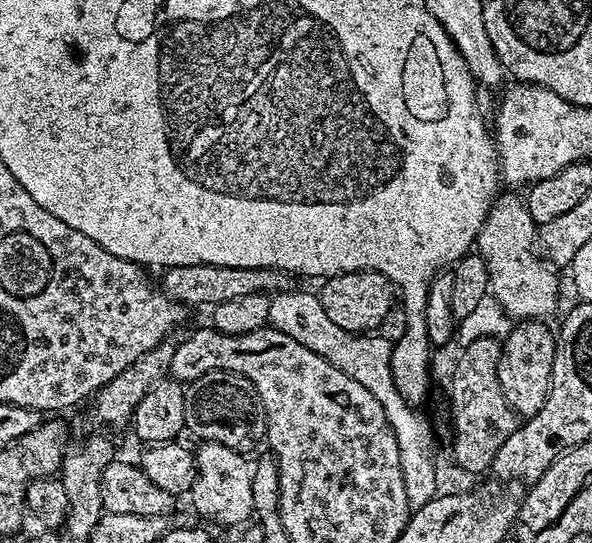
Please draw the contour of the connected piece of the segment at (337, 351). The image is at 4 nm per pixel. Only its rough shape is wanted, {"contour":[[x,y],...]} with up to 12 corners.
{"contour":[[315,291],[277,292],[268,324],[366,386],[398,438],[408,504],[436,488],[431,422],[392,377],[393,341],[342,330]]}

